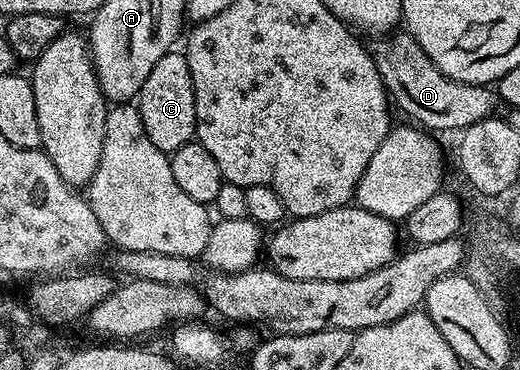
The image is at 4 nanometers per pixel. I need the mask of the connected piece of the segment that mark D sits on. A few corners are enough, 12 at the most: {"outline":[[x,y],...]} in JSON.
{"outline":[[414,37],[369,45],[415,123],[460,132],[493,113],[489,87],[444,76]]}

